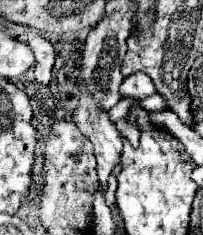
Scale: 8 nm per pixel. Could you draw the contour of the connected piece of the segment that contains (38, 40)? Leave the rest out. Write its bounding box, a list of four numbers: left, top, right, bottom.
[27,30,55,86]

